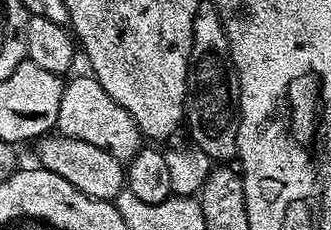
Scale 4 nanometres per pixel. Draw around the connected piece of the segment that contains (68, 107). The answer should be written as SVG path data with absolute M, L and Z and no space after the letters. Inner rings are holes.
M72 78L65 82L56 133L75 140L87 140L87 144L95 144L95 148L111 152L111 156L118 158L122 164L132 162L143 145L143 135L135 120L131 120L129 113L119 104L115 104L115 100L107 96L107 92L103 92L103 84L99 84L97 78Z

